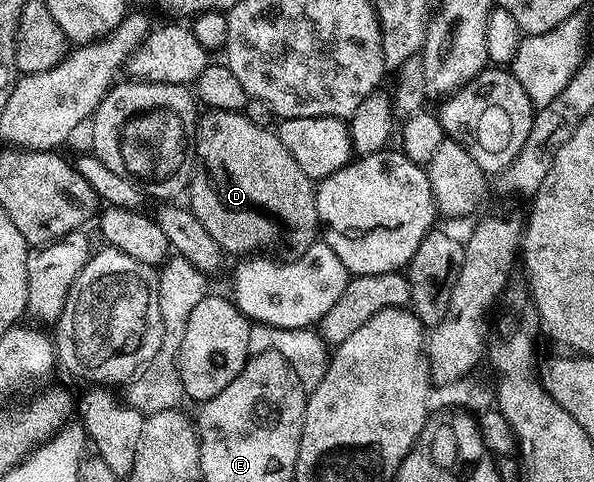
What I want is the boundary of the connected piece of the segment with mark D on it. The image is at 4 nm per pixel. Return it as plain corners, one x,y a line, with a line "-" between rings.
207,109
199,117
188,205
227,255
269,252
278,260
300,257
320,234
315,189
273,129
252,124
237,110

